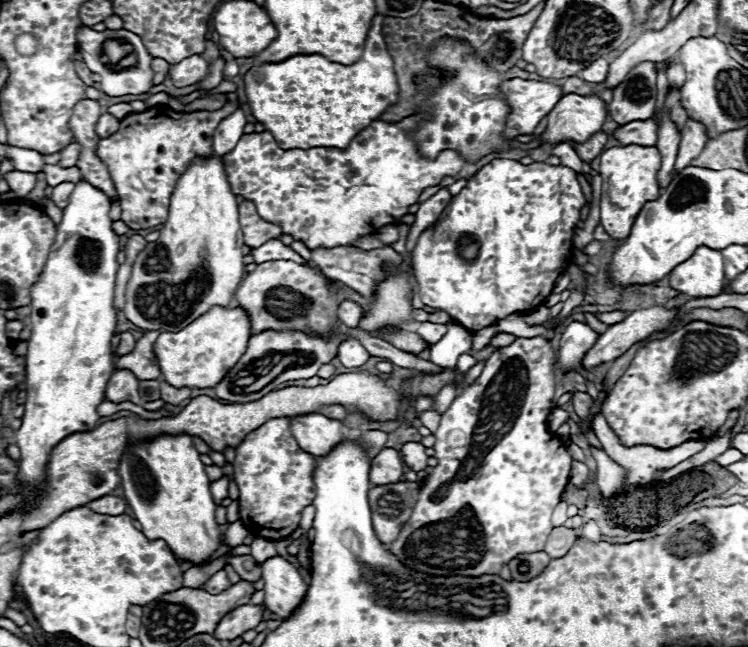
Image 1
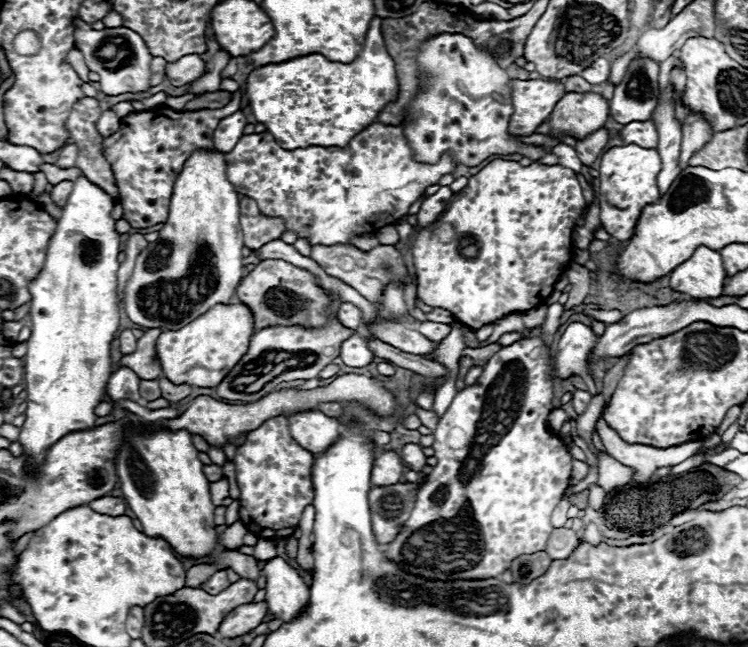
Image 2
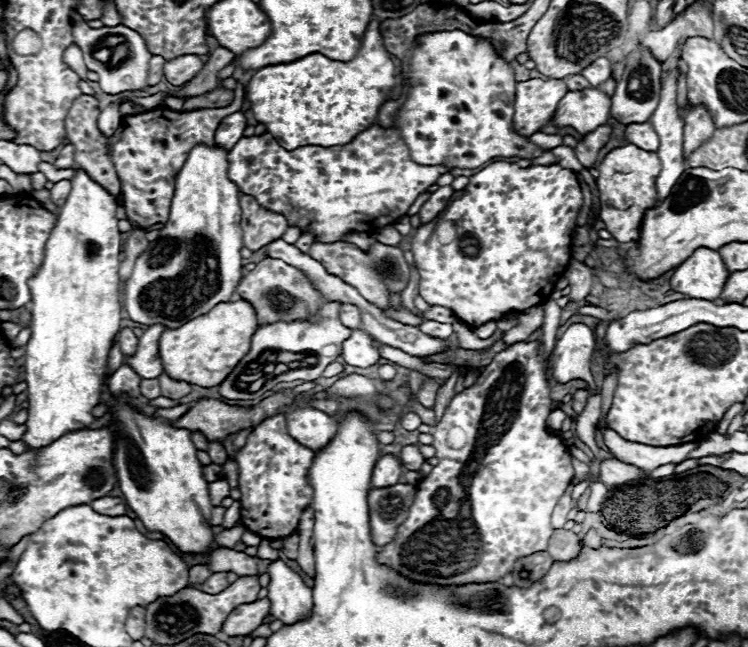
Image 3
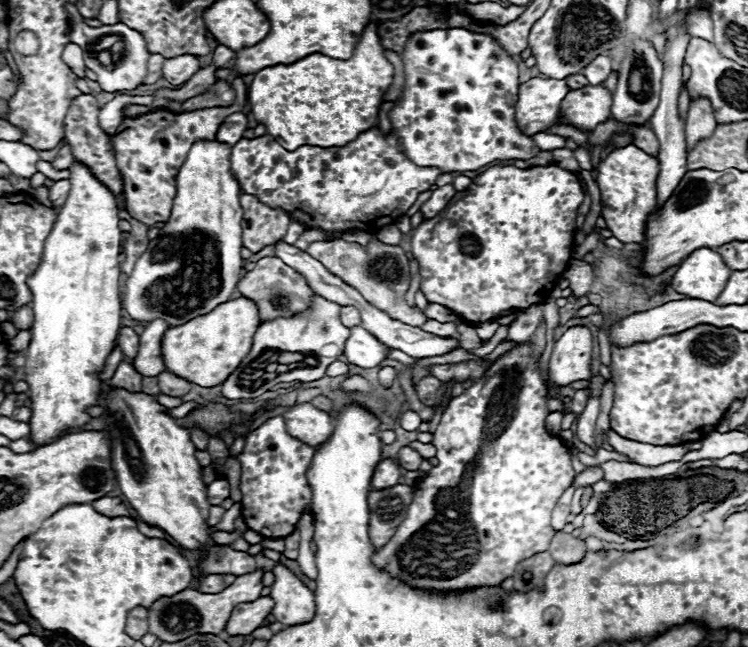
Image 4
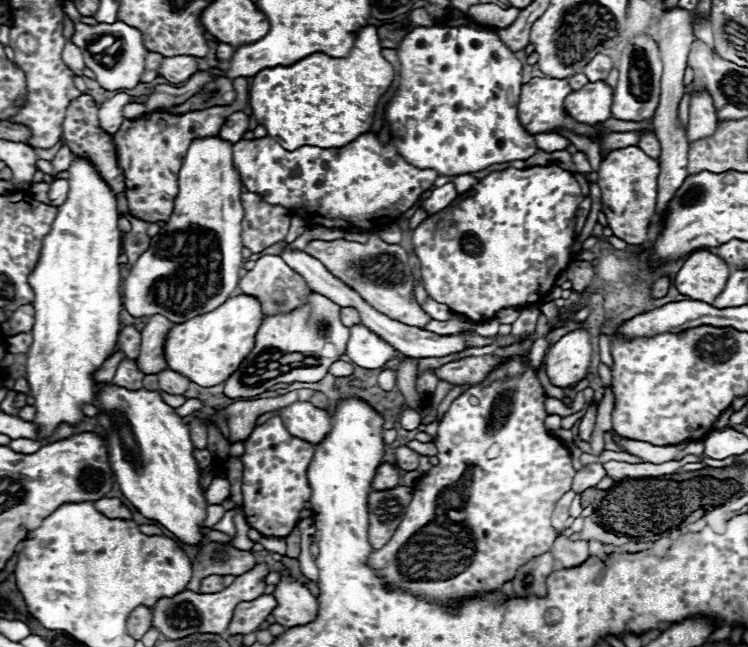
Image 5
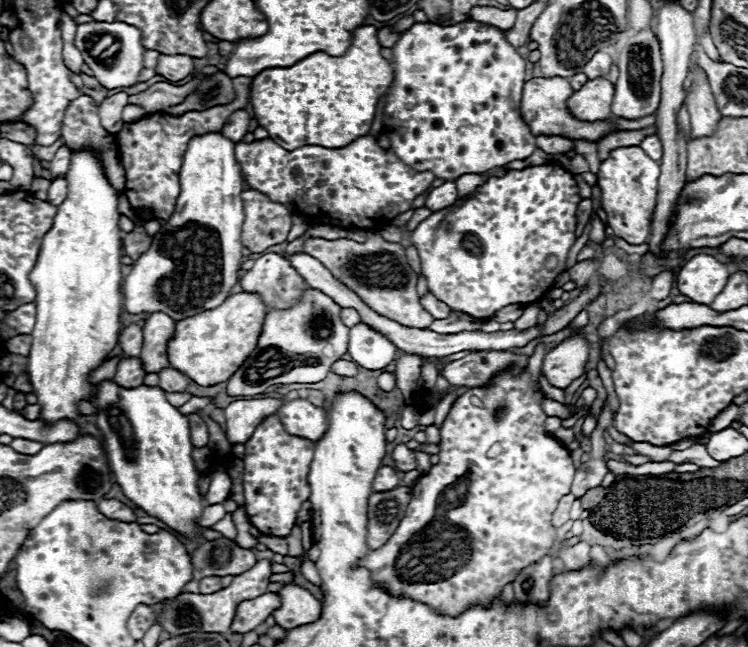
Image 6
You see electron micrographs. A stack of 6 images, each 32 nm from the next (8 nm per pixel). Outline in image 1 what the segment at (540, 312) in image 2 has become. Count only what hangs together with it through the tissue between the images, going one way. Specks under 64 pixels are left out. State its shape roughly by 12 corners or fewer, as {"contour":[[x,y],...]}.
{"contour":[[536,306],[526,314],[530,326],[550,318],[550,308]]}

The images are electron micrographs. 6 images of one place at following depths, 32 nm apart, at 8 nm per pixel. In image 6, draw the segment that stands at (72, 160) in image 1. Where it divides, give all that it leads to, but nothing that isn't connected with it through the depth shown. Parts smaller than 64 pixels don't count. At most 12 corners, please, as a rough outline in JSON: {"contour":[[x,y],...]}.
{"contour":[[68,146],[56,152],[50,160],[54,178],[66,174],[72,150]]}

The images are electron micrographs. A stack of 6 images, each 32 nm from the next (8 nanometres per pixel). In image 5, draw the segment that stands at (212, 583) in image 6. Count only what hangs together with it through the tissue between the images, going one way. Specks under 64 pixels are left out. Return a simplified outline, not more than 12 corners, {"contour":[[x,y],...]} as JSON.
{"contour":[[206,576],[200,582],[204,594],[224,590],[222,576]]}

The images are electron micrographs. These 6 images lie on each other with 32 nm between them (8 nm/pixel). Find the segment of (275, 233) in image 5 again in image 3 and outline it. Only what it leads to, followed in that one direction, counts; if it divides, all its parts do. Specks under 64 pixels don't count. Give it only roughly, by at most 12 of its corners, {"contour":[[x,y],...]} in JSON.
{"contour":[[240,196],[244,246],[252,252],[282,238],[288,222]]}

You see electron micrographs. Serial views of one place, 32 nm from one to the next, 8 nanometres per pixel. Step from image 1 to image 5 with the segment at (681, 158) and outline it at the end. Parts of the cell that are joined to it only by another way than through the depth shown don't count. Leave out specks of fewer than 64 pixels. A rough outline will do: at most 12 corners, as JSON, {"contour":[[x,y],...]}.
{"contour":[[706,92],[690,96],[688,142],[712,136],[718,118]]}

